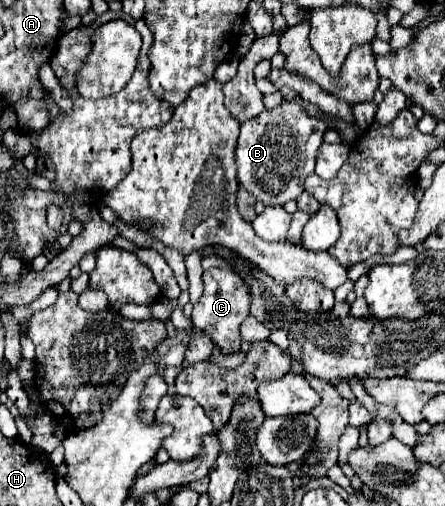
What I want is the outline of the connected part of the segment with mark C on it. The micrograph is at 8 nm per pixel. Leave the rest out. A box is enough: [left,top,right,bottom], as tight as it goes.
[193,255,251,355]

